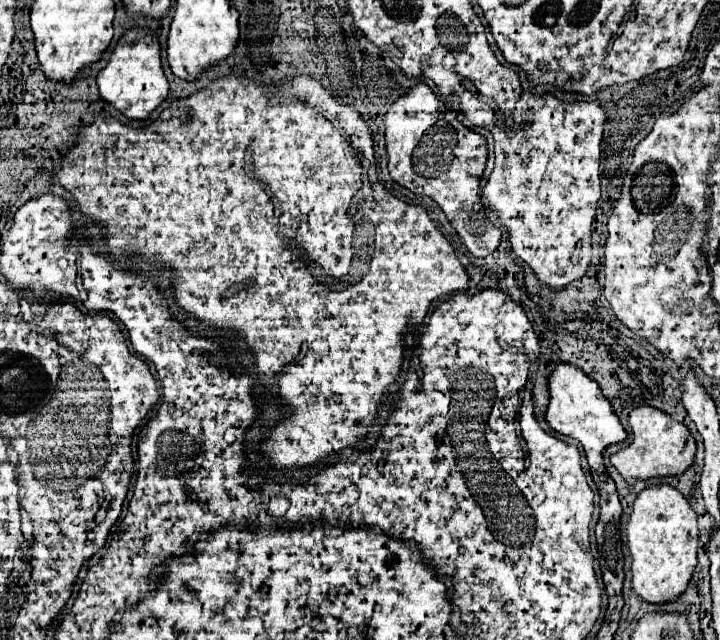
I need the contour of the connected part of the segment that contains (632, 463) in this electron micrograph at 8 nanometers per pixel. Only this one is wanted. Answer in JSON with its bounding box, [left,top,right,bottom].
[610,406,696,480]

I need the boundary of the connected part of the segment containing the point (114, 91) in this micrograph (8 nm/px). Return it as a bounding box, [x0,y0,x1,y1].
[96,28,168,118]

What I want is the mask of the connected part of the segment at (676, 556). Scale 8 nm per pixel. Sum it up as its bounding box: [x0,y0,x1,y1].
[626,484,698,604]

